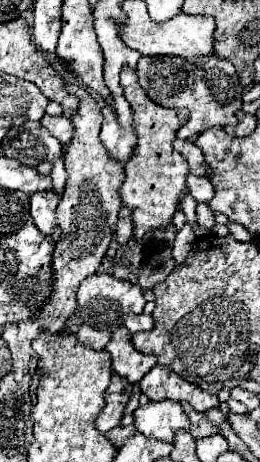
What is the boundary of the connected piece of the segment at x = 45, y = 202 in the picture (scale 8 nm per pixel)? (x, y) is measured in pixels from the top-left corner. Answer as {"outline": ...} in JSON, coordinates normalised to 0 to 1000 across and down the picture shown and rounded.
{"outline":[[[154,413],[115,422],[115,465],[138,483],[138,491],[192,509],[215,491],[215,470],[208,470],[208,452],[231,435],[231,422],[215,422],[208,413]]]}

